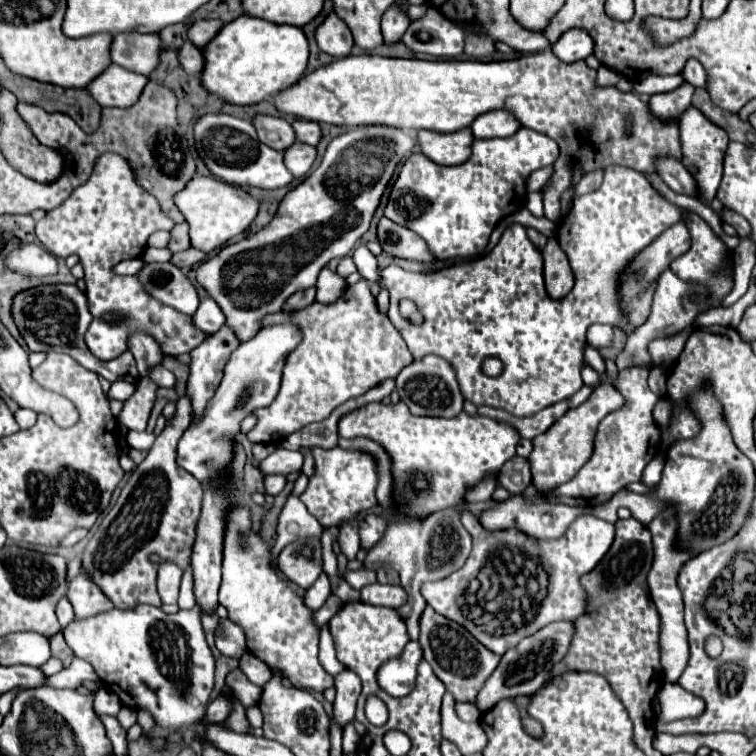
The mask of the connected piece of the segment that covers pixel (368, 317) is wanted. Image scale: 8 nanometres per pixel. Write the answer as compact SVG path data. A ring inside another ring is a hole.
M366 279L350 285L332 305L312 303L296 313L280 311L268 315L262 327L288 319L302 327L304 341L286 359L278 397L270 407L256 411L258 423L248 433L248 439L254 443L276 443L310 423L328 419L338 405L364 395L388 377L396 377L414 361L406 341L390 323L388 315L378 311L376 297L370 293Z

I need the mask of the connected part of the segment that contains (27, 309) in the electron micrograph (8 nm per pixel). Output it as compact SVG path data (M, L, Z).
M44 285L44 287L22 291L14 299L12 315L14 315L14 321L30 351L68 353L82 367L102 375L108 381L128 381L128 383L138 381L138 369L136 369L136 363L134 363L134 357L130 355L130 351L122 353L114 361L100 361L94 355L90 355L90 349L84 343L84 333L86 333L88 325L92 323L92 315L86 305L86 295L80 293L80 289L76 285Z

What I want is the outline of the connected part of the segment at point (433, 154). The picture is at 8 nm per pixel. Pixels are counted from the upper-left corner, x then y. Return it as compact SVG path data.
M464 127L454 133L438 133L438 131L420 131L418 145L420 151L438 165L460 165L472 155L472 129Z

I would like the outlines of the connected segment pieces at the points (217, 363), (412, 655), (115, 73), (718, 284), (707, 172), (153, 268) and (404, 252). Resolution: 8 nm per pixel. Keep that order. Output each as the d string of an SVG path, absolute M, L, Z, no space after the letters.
M222 325L220 331L210 335L202 345L198 345L192 351L192 363L190 363L190 379L186 395L192 399L194 415L200 415L206 407L206 403L216 393L222 375L224 365L230 359L230 353L240 345L236 333Z
M410 641L398 659L382 663L378 669L378 685L392 697L404 697L414 689L418 663L422 661L422 649L418 641Z
M112 63L86 89L102 107L130 107L144 91L148 77Z
M696 213L688 217L688 229L692 235L692 247L682 257L678 257L670 269L680 279L704 281L716 297L726 297L734 285L728 279L714 275L714 271L722 265L722 259L726 259L726 245Z
M690 107L680 117L680 143L682 143L682 163L688 167L688 171L698 181L698 199L706 205L712 203L718 183L722 179L722 159L724 151L728 147L728 135L724 129L716 127L712 121L708 121L698 109Z
M146 263L138 273L144 289L180 313L194 315L200 297L194 283L172 263Z
M382 217L378 223L378 243L390 257L410 259L420 263L436 259L434 255L430 255L430 249L422 237L418 237L414 231L402 225L394 225L386 217Z

